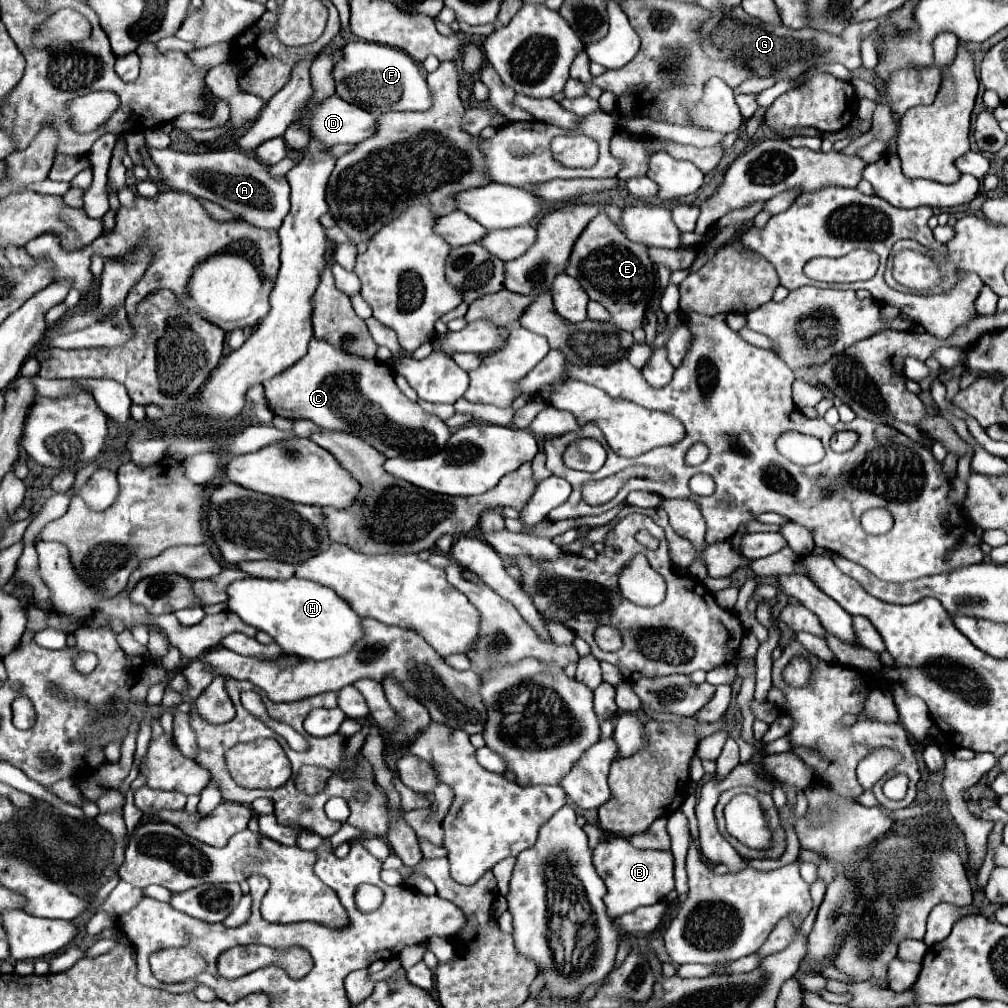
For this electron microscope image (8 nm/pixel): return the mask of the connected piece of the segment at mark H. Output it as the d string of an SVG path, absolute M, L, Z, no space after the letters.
M296 576L288 580L242 578L228 586L228 610L238 614L246 624L268 632L276 644L300 658L328 660L346 654L352 642L360 638L360 616L340 600L330 588Z

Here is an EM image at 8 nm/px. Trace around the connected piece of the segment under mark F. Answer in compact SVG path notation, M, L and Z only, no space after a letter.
M350 42L342 48L342 60L334 64L332 78L336 82L336 94L352 102L358 108L364 108L368 112L388 112L388 110L428 110L430 106L430 92L426 86L426 78L420 70L420 66L408 58L408 54L400 50L392 50L390 46L376 46L370 42Z

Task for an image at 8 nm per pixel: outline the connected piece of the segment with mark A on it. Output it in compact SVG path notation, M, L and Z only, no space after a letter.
M148 150L154 166L162 176L162 184L170 190L188 192L194 198L204 198L216 202L242 220L258 228L280 228L280 222L290 210L290 186L286 178L274 180L268 176L268 168L256 158L246 156L240 150L214 150L206 154L184 154L174 150Z

